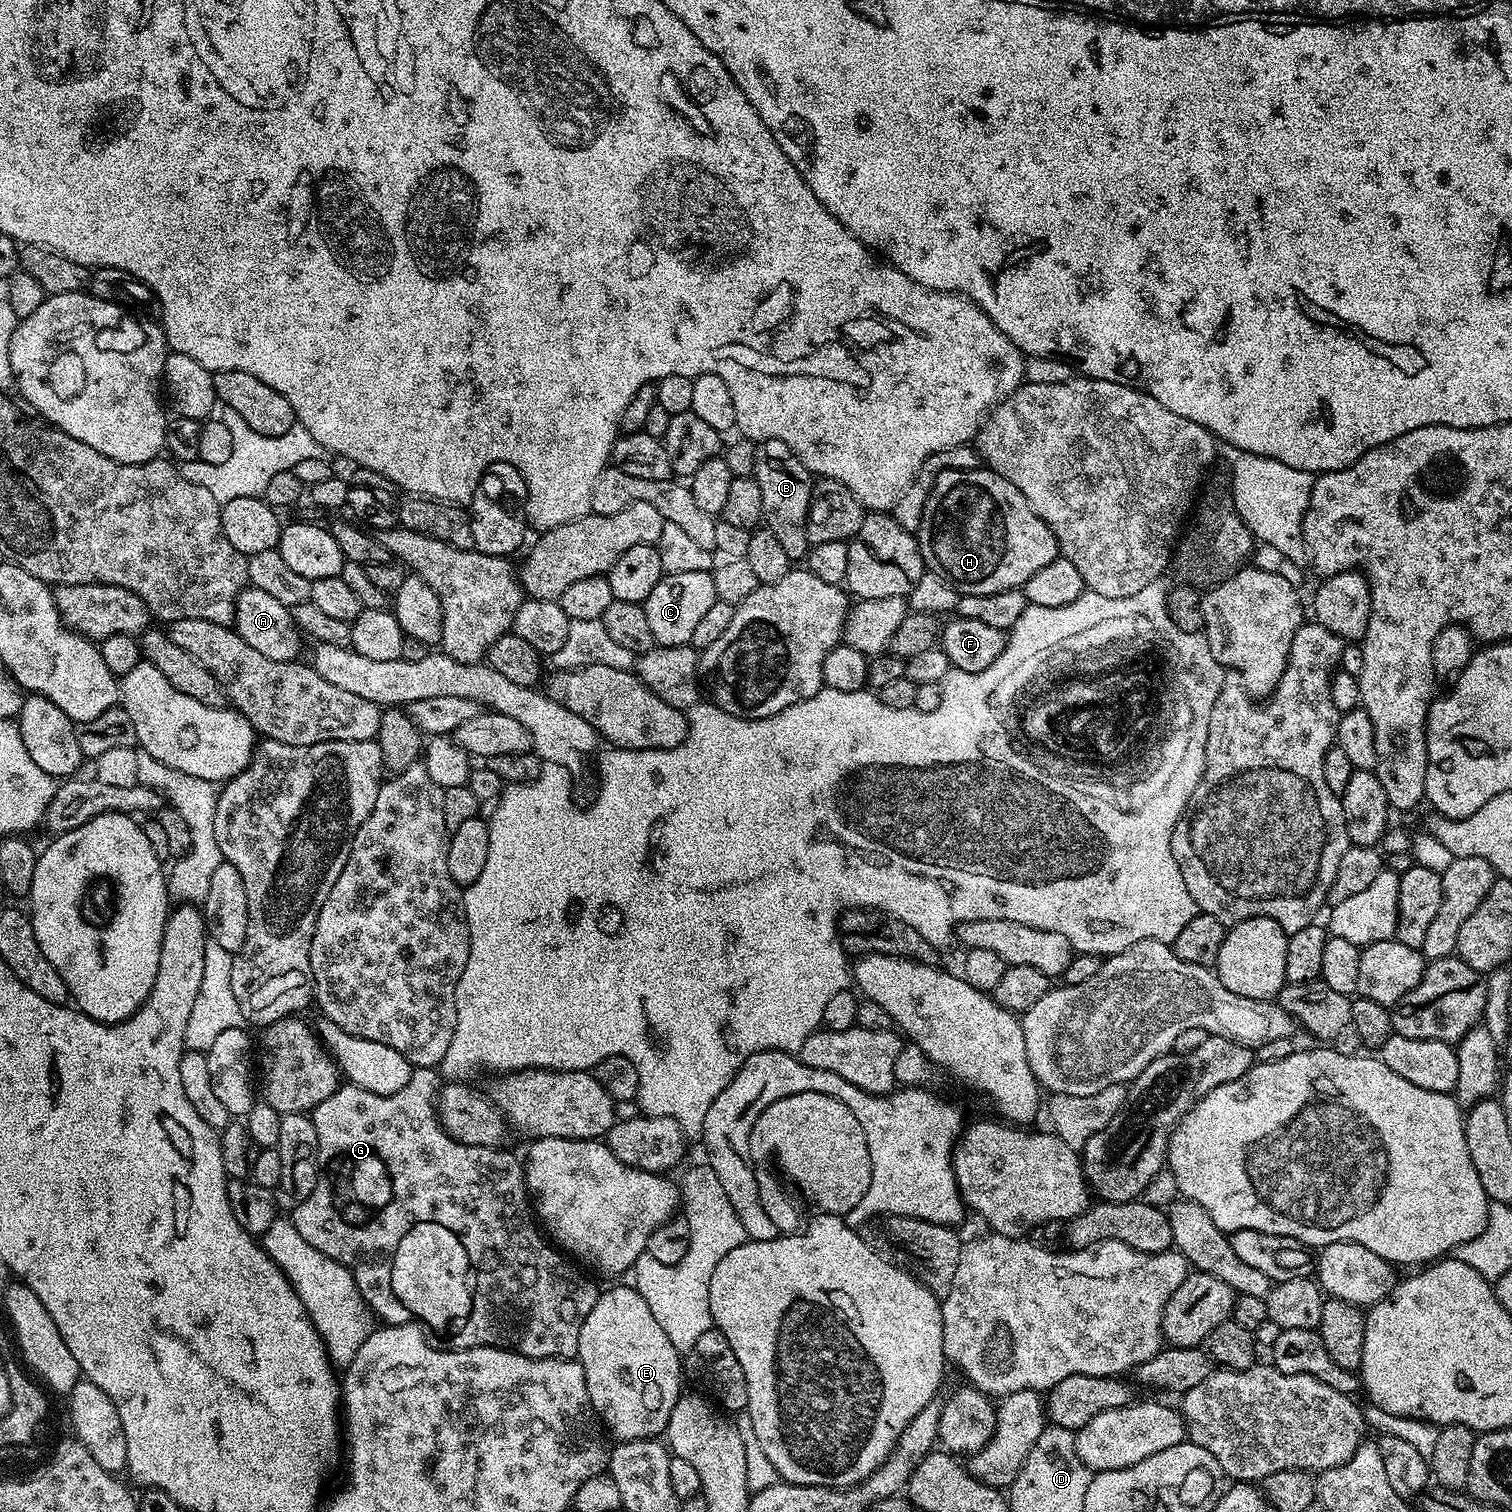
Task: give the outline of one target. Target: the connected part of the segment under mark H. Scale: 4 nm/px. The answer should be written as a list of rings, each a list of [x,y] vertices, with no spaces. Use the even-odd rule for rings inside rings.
[[[987,466],[948,468],[938,474],[918,539],[925,569],[950,582],[960,596],[1023,589],[1030,574],[1060,556],[1052,528],[1034,514],[1022,490]]]

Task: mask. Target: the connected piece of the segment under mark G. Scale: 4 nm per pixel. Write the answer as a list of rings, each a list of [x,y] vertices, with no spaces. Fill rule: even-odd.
[[[413,1067],[410,1082],[406,1082],[406,1086],[398,1090],[398,1094],[372,1094],[370,1090],[362,1090],[356,1084],[344,1082],[334,1094],[330,1094],[330,1098],[326,1098],[326,1102],[318,1102],[310,1115],[314,1130],[318,1130],[320,1177],[311,1194],[305,1200],[299,1201],[295,1205],[297,1208],[290,1213],[292,1225],[298,1230],[298,1234],[302,1234],[302,1238],[306,1238],[306,1242],[310,1242],[310,1246],[314,1246],[314,1250],[322,1250],[322,1254],[345,1264],[352,1271],[362,1298],[379,1319],[380,1316],[384,1319],[381,1321],[385,1325],[417,1323],[429,1333],[436,1332],[435,1339],[449,1350],[490,1346],[508,1348],[512,1352],[530,1357],[531,1360],[571,1360],[578,1350],[578,1334],[582,1334],[582,1322],[586,1322],[586,1314],[594,1310],[594,1302],[599,1298],[601,1289],[596,1288],[594,1281],[587,1280],[575,1268],[577,1265],[571,1259],[561,1255],[538,1227],[530,1207],[528,1184],[524,1181],[521,1157],[500,1148],[463,1144],[443,1128],[438,1115],[441,1087],[442,1080],[436,1068]]]

